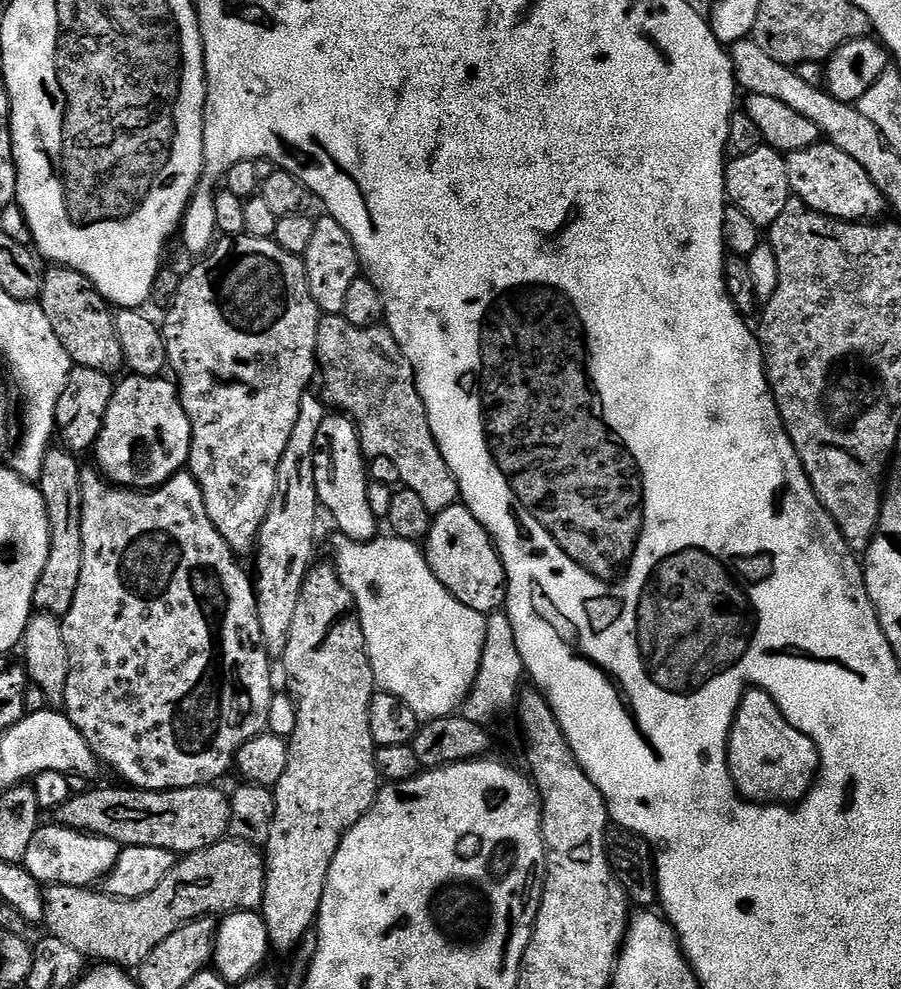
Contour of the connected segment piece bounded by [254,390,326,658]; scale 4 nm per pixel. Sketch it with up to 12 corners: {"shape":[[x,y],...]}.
{"shape":[[305,392],[256,542],[256,609],[283,657],[316,552],[314,454]]}

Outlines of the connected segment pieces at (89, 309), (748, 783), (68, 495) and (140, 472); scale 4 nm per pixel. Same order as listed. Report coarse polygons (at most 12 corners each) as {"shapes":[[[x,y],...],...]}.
{"shapes":[[[49,267],[38,303],[75,367],[125,367],[113,309],[78,270]],[[751,687],[728,736],[749,803],[799,803],[819,775],[812,739]],[[49,447],[38,487],[50,522],[32,606],[63,618],[82,578],[81,461]],[[125,375],[96,438],[117,488],[155,490],[188,463],[177,385]]]}

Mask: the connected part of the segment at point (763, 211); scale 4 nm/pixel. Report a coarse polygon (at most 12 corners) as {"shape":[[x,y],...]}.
{"shape":[[767,146],[731,158],[731,207],[761,230],[793,199],[786,156]]}

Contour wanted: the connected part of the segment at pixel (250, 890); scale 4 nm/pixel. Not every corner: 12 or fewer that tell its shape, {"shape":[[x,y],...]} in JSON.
{"shape":[[225,838],[142,898],[44,888],[47,935],[139,969],[191,920],[254,912],[265,853]]}

